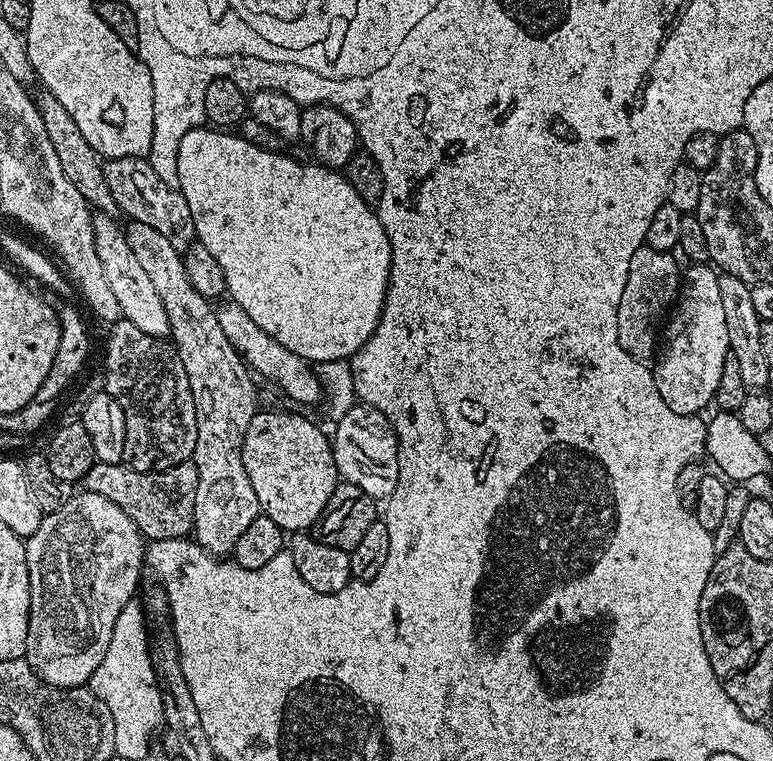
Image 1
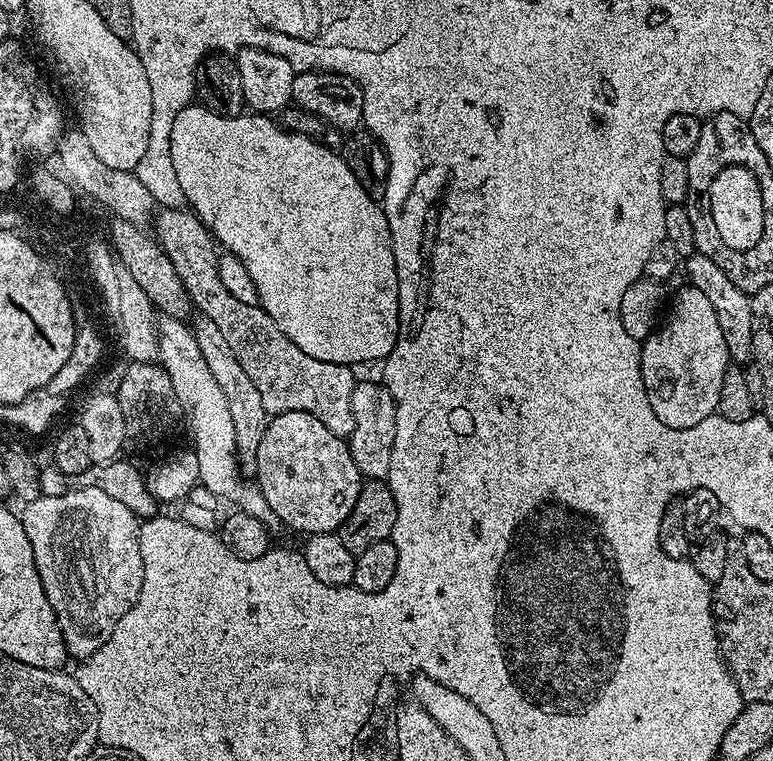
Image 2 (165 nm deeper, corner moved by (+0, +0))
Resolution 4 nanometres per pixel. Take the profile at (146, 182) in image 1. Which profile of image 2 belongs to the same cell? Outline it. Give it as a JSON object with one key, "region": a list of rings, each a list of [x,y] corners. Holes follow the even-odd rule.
{"region":[[[165,207],[155,213],[155,226],[156,243],[161,244],[170,262],[174,262],[174,270],[178,270],[178,278],[182,278],[182,286],[186,286],[188,296],[192,299],[193,309],[199,315],[210,318],[210,322],[214,322],[214,326],[222,330],[230,350],[234,350],[234,358],[242,362],[242,370],[246,370],[250,382],[254,382],[258,394],[262,394],[262,406],[266,406],[269,417],[283,412],[314,414],[314,418],[318,418],[318,422],[322,422],[322,426],[326,426],[326,430],[330,430],[335,436],[345,438],[351,436],[354,430],[354,414],[350,410],[350,394],[354,394],[354,386],[358,383],[358,376],[352,373],[355,371],[346,364],[318,362],[318,358],[310,358],[310,354],[298,350],[298,346],[294,346],[294,342],[290,342],[290,338],[286,338],[286,334],[278,330],[270,314],[262,310],[258,311],[257,306],[246,306],[246,302],[238,302],[238,298],[223,295],[218,278],[218,245],[212,233],[208,231],[208,227],[196,217],[195,212],[187,207]]]}

